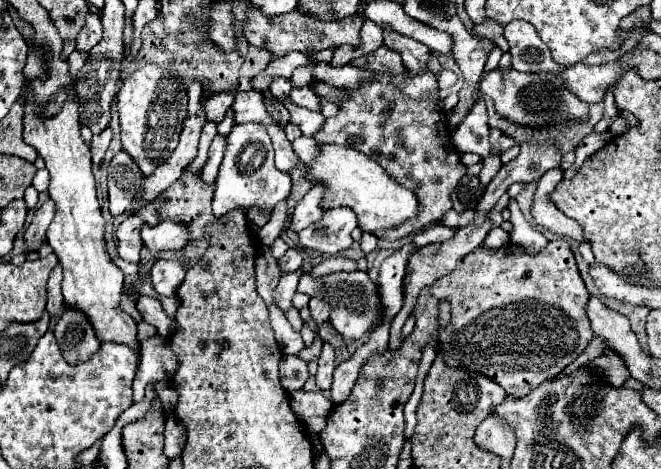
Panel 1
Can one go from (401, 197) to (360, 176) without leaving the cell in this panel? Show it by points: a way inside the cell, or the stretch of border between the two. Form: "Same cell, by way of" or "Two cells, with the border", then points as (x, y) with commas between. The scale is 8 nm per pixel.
Same cell, by way of (380, 186)

